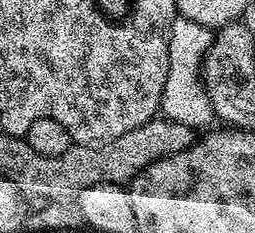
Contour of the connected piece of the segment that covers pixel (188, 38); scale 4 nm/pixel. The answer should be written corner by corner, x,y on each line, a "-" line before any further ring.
178,16
172,23
168,39
168,73
160,96
160,114
168,121
182,123
200,129
215,119
210,97
206,95
205,84
201,80
200,68
205,52
214,39
214,32
201,24
192,23
186,17

